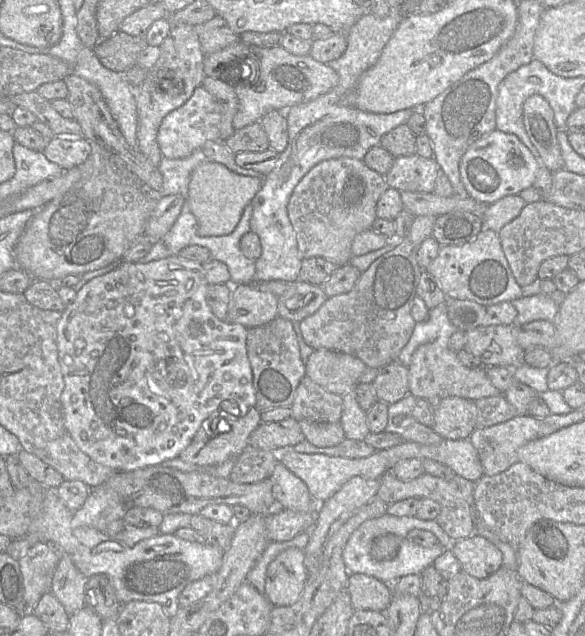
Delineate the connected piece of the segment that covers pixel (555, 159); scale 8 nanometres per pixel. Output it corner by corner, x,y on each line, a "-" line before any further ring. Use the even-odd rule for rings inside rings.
541,95
529,96
523,104
525,130
540,155
540,163
551,172
564,168
554,111

